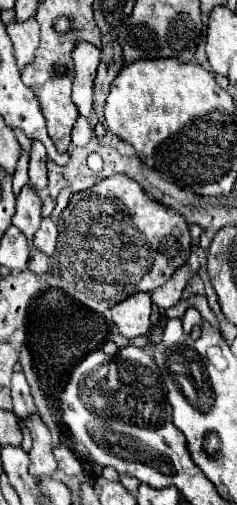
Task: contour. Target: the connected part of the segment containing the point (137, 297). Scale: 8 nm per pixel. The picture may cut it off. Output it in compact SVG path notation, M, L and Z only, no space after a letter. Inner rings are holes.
M135 293L129 299L121 301L111 309L113 323L119 327L119 333L127 339L141 337L151 327L151 295Z

